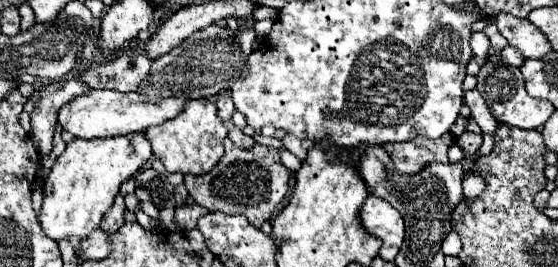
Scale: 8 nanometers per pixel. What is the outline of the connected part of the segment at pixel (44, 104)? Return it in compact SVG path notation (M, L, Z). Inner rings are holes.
M70 79L70 81L54 81L42 87L42 99L38 101L38 107L30 113L32 117L32 139L34 139L34 147L38 147L40 155L46 157L52 153L54 145L54 125L58 119L58 111L64 103L68 103L72 97L82 95L92 91L86 83L82 85L82 81L78 79Z

